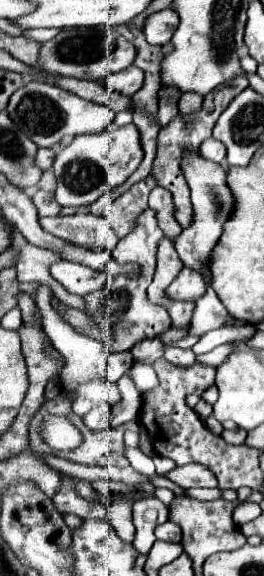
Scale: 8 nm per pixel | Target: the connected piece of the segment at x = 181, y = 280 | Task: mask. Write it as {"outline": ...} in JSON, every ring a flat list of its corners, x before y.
{"outline":[[184,268,178,274,178,278,174,278,174,282,166,288,166,296,170,300,188,300,188,302,196,302,204,292,206,286,202,276,190,272,188,268]]}

